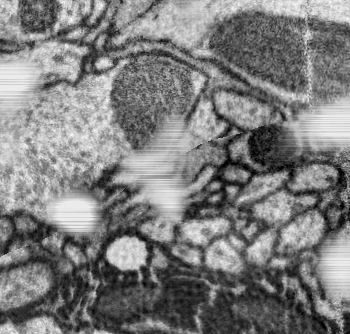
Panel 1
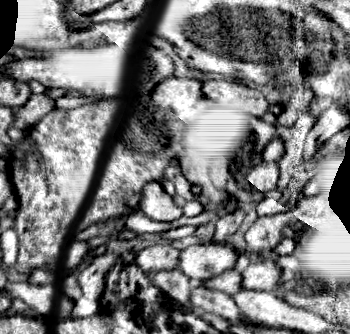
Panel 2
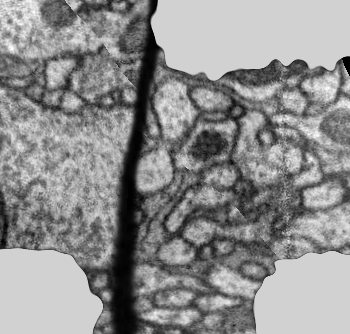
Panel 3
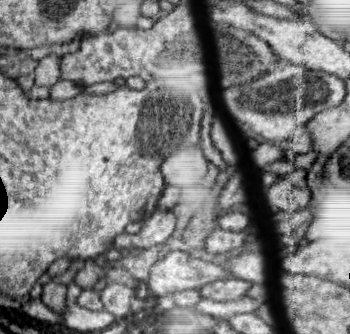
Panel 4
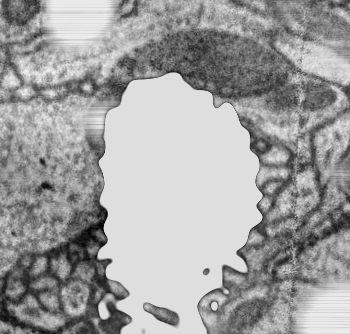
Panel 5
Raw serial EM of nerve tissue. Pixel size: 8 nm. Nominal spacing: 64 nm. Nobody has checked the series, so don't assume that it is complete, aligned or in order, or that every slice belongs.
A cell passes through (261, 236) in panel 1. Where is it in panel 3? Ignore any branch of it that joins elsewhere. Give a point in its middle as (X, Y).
(175, 298)

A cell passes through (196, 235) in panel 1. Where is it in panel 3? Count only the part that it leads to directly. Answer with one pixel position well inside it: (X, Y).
(222, 279)

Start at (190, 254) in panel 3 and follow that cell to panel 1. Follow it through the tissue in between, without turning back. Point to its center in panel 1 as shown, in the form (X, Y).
(262, 186)

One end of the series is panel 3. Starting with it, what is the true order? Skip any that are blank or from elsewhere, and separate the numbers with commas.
3, 4, 5, 2, 1

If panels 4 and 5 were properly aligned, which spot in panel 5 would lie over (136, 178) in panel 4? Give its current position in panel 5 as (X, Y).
(94, 182)

